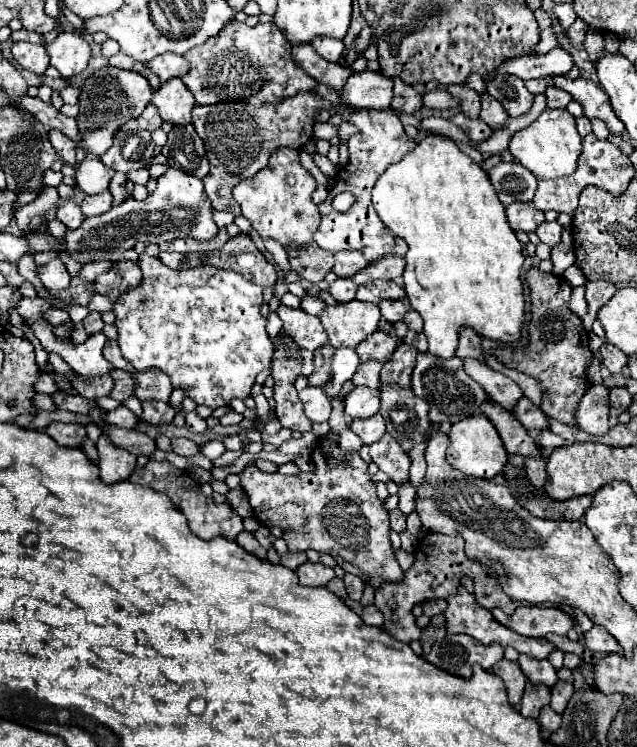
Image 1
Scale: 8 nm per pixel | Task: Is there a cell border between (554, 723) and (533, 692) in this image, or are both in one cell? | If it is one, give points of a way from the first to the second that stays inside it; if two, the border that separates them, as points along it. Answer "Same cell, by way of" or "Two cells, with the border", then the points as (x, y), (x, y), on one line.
Two cells, with the border (536, 720), (538, 718), (538, 715), (541, 713), (541, 710), (549, 706)

